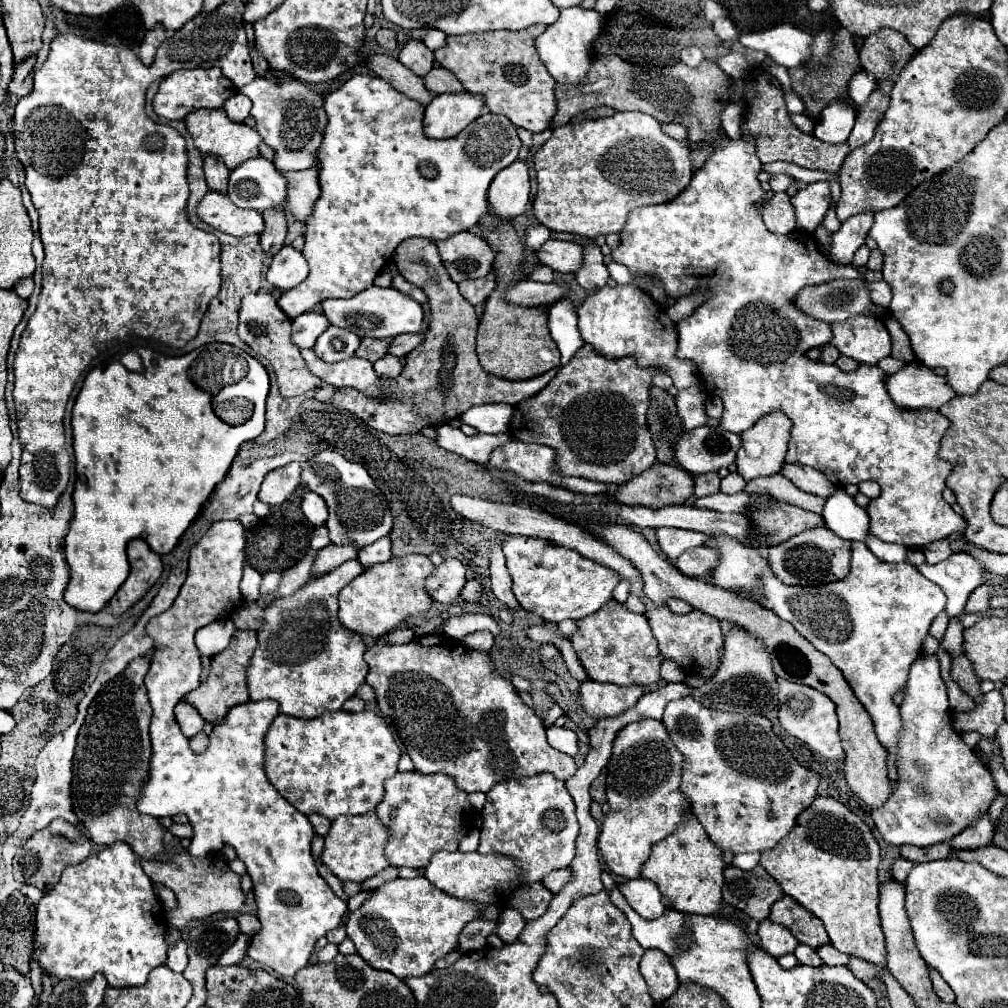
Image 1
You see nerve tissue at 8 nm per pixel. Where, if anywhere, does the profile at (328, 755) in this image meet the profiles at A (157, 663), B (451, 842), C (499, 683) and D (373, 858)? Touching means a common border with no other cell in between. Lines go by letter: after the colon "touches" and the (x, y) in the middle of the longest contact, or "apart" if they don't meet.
A: touches (268, 778)
B: touches (384, 790)
C: touches (392, 730)
D: touches (353, 815)

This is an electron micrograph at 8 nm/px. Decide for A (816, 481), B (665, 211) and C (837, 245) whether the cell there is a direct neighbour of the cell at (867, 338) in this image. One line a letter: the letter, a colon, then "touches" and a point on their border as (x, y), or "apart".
A: apart
B: touches (868, 363)
C: apart

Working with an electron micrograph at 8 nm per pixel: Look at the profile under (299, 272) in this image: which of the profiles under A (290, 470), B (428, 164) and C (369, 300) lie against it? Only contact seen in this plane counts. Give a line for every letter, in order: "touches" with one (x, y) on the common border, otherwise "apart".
A: apart
B: touches (305, 277)
C: apart

